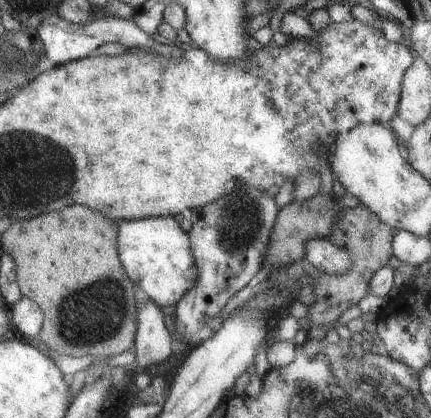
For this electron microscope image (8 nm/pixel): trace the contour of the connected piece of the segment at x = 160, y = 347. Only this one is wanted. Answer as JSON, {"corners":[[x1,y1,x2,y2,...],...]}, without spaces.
{"corners":[[144,298,144,301,139,313,134,364,148,367,169,359,172,353,176,353,177,343,170,335,163,306,152,298]]}

